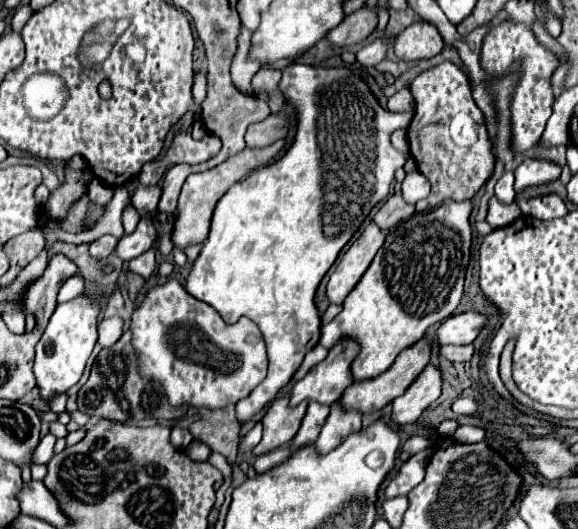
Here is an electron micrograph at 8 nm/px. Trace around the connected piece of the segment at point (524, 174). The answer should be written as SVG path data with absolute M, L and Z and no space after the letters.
M527 157L515 169L515 189L517 193L529 185L539 185L545 181L555 181L561 175L561 167L547 159L533 159Z

